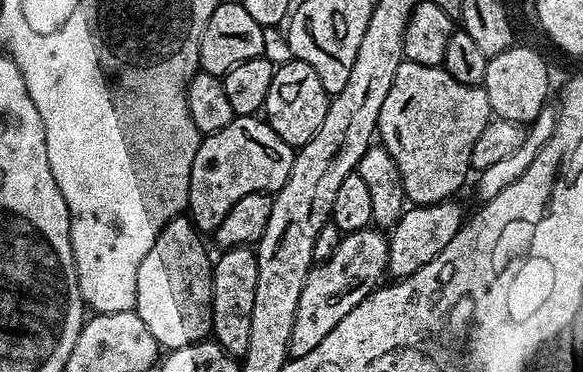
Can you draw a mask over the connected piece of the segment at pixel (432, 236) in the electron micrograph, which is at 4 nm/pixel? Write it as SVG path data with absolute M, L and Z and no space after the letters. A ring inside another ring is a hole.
M455 201L408 206L389 231L387 266L390 278L403 279L429 265L429 261L433 261L433 257L437 257L445 249L445 245L449 245L449 241L453 241L464 222L465 214Z

